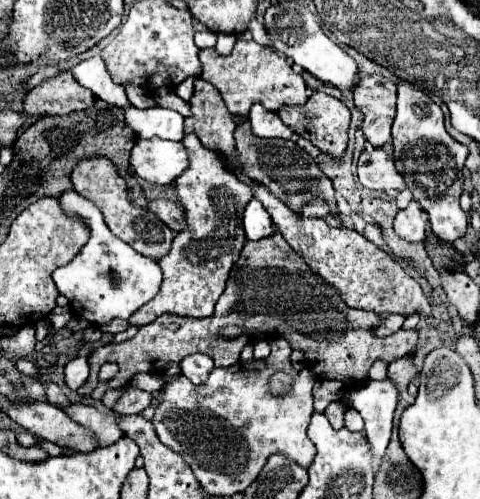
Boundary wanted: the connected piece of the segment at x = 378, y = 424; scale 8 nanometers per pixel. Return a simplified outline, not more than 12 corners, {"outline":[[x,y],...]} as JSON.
{"outline":[[390,379],[350,393],[366,423],[378,473],[390,441],[398,391]]}

